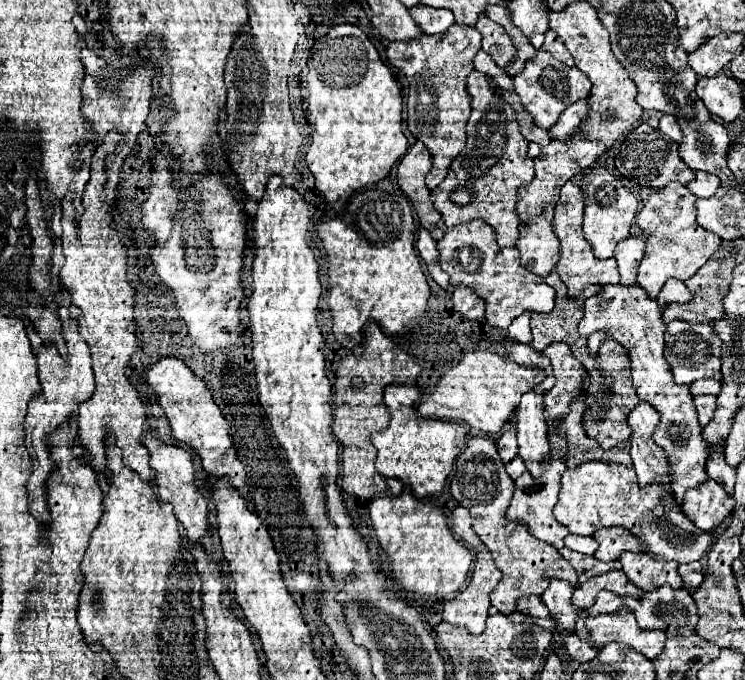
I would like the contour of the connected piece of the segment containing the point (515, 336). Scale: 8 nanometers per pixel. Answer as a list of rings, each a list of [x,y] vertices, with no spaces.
[[[525,313],[525,315],[517,317],[517,319],[513,321],[513,325],[505,331],[505,333],[507,333],[507,339],[517,341],[517,343],[529,343],[529,341],[531,341],[529,319],[531,319],[531,313]]]

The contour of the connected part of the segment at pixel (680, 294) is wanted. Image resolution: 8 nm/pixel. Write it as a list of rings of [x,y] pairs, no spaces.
[[[667,279],[667,283],[663,285],[663,289],[661,289],[659,297],[657,297],[657,301],[659,301],[661,305],[673,303],[673,301],[685,303],[685,301],[689,301],[689,299],[691,299],[691,291],[689,291],[689,289],[683,285],[683,281],[679,281],[679,279]]]

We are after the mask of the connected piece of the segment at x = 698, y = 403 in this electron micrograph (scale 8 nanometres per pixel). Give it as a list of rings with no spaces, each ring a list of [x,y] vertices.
[[[699,395],[693,399],[701,427],[705,427],[711,421],[711,415],[715,413],[715,399],[715,395]]]

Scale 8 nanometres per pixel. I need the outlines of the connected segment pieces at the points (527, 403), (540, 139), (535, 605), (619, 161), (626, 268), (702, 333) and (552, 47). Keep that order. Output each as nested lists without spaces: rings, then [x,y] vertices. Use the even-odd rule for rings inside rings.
[[[547,375],[539,387],[533,387],[523,395],[517,407],[517,441],[519,457],[525,461],[531,475],[541,475],[543,463],[551,449],[547,445],[547,421],[543,411],[543,395],[555,385],[555,377]]]
[[[523,121],[523,123],[521,123],[521,133],[523,133],[523,137],[525,137],[527,141],[539,143],[541,147],[547,147],[547,143],[551,141],[547,129],[541,129],[541,127],[533,125],[531,121]]]
[[[525,595],[523,599],[519,599],[517,611],[533,615],[533,617],[541,617],[541,619],[549,617],[549,611],[547,611],[547,607],[543,607],[539,595]]]
[[[641,123],[639,127],[627,133],[625,141],[621,143],[615,155],[615,165],[623,177],[633,179],[637,185],[643,185],[643,187],[659,189],[659,187],[665,187],[669,181],[679,181],[687,185],[691,179],[695,179],[693,171],[681,161],[677,153],[677,143],[669,141],[659,129],[653,129],[647,123]]]
[[[643,233],[629,235],[623,243],[615,247],[615,261],[621,273],[621,285],[635,285],[637,283],[637,267],[645,251],[645,237]]]
[[[671,321],[665,329],[665,359],[671,365],[677,385],[689,385],[697,379],[719,377],[721,369],[721,339],[709,323]]]
[[[547,31],[547,33],[545,33],[545,43],[543,43],[543,47],[541,47],[541,49],[549,51],[555,59],[563,61],[567,67],[573,67],[573,65],[575,65],[575,63],[573,63],[571,53],[569,53],[569,51],[567,51],[567,47],[561,43],[561,39],[555,35],[555,31]]]

